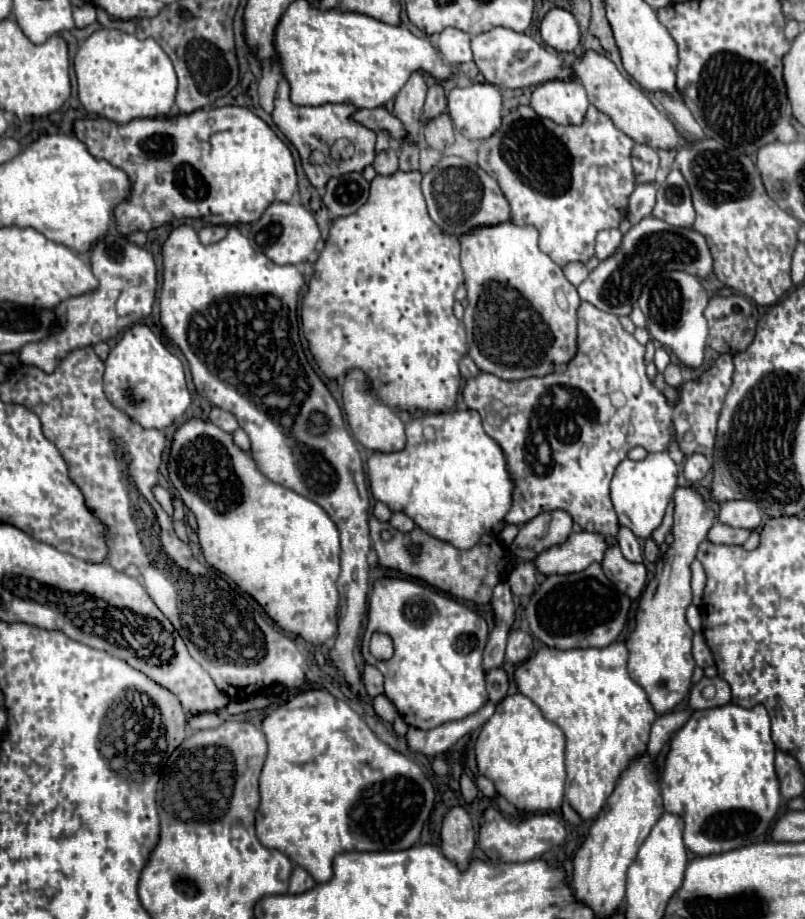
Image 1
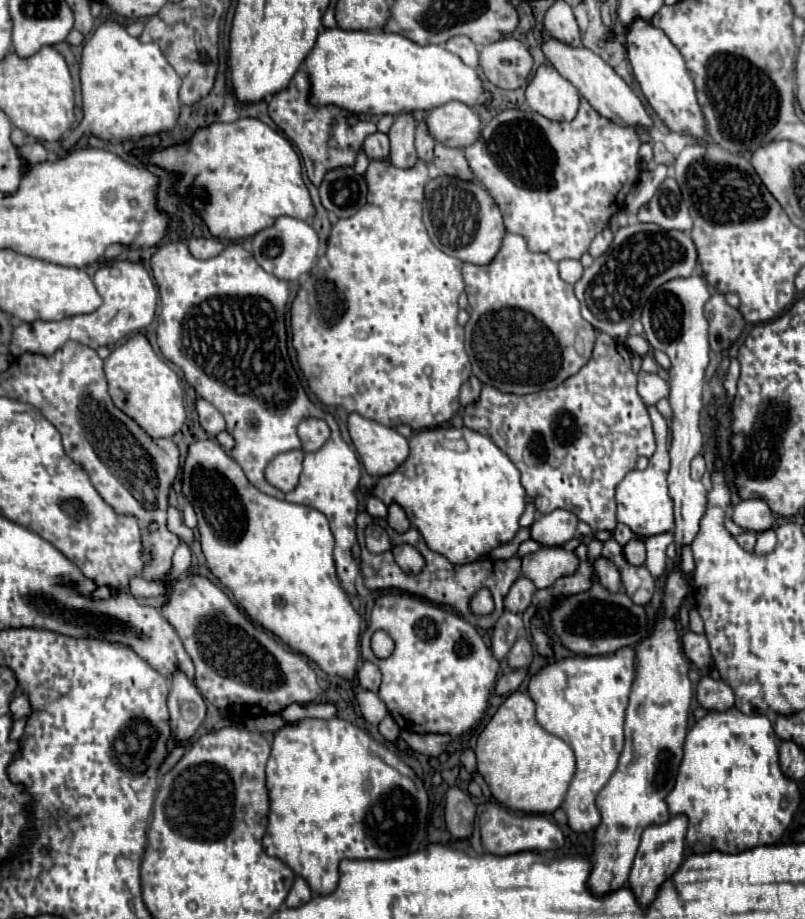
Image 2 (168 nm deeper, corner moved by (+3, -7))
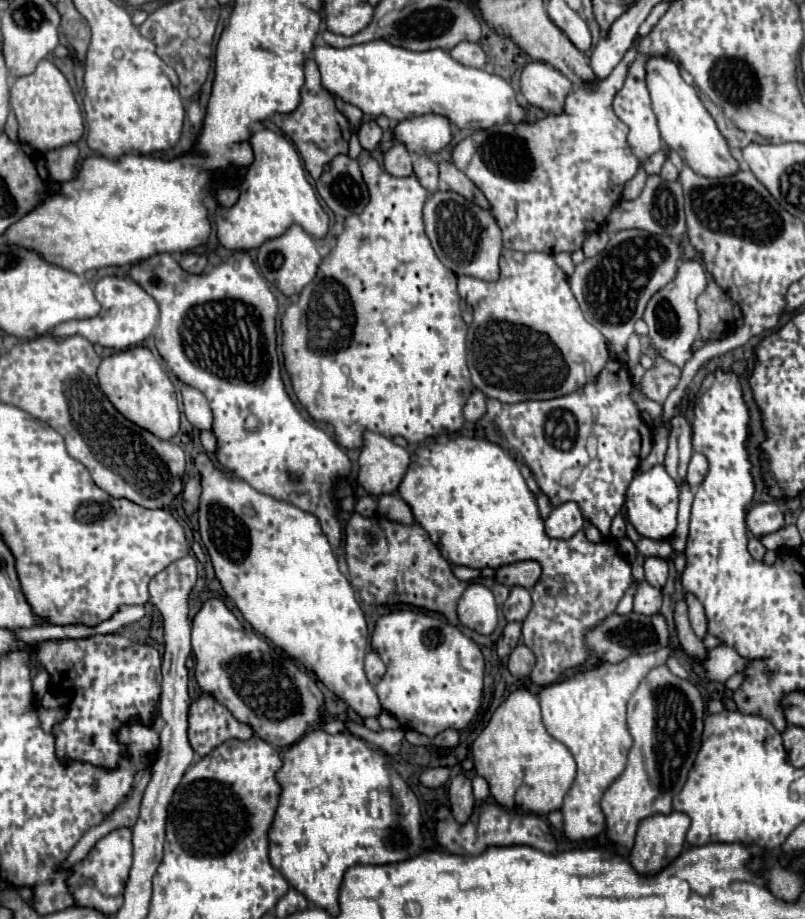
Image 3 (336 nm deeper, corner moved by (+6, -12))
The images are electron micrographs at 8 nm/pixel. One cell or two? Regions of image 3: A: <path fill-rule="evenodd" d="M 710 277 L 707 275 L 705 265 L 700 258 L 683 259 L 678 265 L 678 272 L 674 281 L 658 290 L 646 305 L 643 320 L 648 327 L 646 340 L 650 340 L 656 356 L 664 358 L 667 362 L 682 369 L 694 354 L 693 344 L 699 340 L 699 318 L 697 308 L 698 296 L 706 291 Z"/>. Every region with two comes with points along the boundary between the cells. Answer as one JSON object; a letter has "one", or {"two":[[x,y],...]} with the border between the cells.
{"A":"one"}

